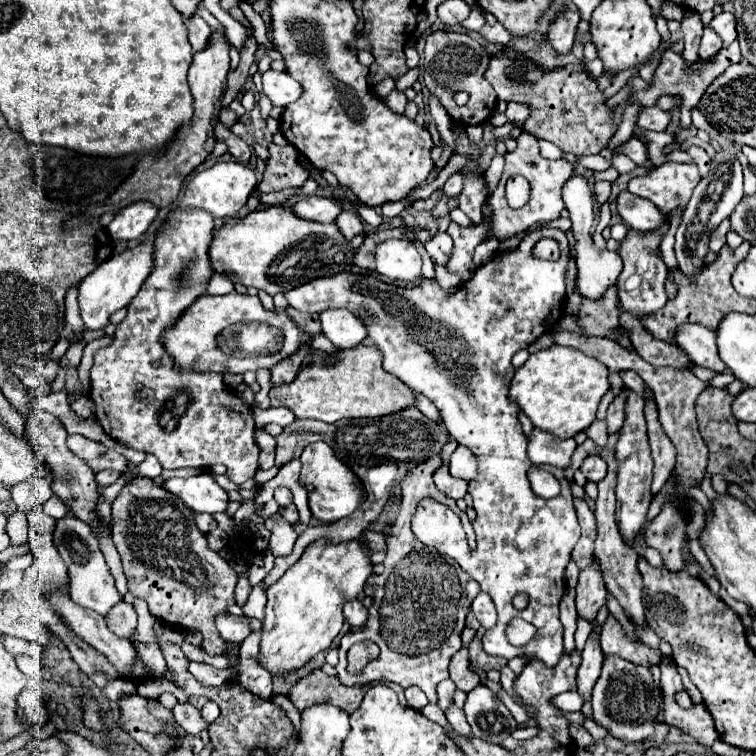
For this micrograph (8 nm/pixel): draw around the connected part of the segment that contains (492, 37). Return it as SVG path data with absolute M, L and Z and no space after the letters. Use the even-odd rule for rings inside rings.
M485 24L479 34L489 40L489 42L495 42L495 44L507 44L511 38L513 38L513 32L509 32L503 24L495 24L495 26L489 26Z

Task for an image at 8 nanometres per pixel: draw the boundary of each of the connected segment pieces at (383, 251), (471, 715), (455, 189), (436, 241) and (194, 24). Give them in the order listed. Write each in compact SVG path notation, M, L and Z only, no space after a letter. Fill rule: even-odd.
M383 240L375 248L377 272L395 282L417 282L421 276L421 256L409 240Z
M483 684L467 694L463 710L473 730L473 736L491 744L501 744L517 728L505 704Z
M451 174L449 180L443 186L443 194L445 196L459 196L461 188L463 188L463 176L461 174Z
M435 234L429 242L425 242L425 248L433 260L433 264L447 264L453 252L453 240L449 234Z
M197 14L189 16L185 20L185 26L187 26L187 32L189 32L189 42L193 46L193 52L197 52L199 48L203 48L203 44L207 44L207 34L211 34L211 28Z

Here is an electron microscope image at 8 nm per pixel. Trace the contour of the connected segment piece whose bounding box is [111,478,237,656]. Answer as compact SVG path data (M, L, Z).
M135 478L127 484L127 488L121 490L121 494L113 502L111 532L125 568L129 592L145 600L149 612L165 624L199 630L203 634L203 650L209 656L225 654L229 644L219 636L215 628L215 616L225 614L227 608L235 604L237 574L225 558L209 550L205 534L195 526L191 510L181 500L175 500L175 496L171 496L169 492L163 492L163 488L151 478Z

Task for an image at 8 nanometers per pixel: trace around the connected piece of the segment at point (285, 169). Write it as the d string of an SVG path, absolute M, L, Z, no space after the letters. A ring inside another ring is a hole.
M269 146L269 160L261 184L261 192L277 192L281 188L303 186L309 172L299 166L297 150L293 146Z

